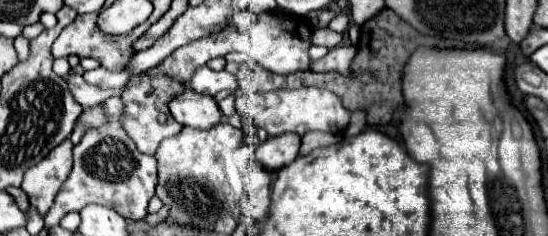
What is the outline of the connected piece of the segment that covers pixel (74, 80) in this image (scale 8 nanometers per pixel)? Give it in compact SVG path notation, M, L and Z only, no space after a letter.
M71 72L67 76L67 84L69 84L69 90L73 94L73 98L83 106L83 108L91 108L91 106L99 106L101 102L105 102L109 96L121 96L121 92L127 88L97 88L95 84L85 84L83 76Z

